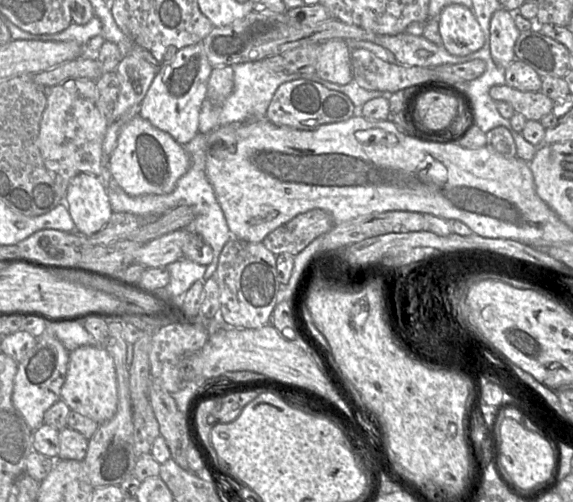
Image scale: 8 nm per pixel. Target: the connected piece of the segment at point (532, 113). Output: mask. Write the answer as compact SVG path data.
M507 85L491 87L489 95L495 101L504 101L512 105L515 112L522 114L527 120L539 121L552 112L554 101L541 91L520 91Z

